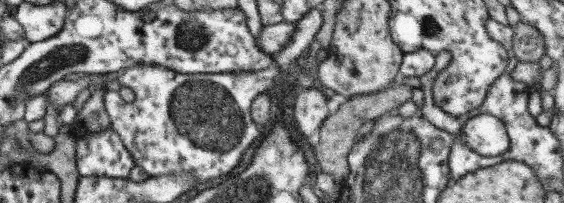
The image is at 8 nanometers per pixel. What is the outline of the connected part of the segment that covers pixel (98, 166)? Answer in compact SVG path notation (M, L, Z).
M105 128L97 134L77 138L77 172L85 176L107 176L127 180L129 170L135 166L133 156L123 146L117 132Z

